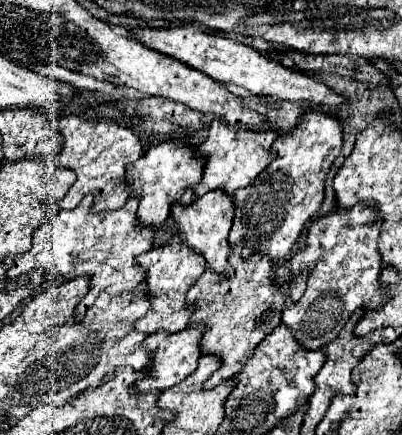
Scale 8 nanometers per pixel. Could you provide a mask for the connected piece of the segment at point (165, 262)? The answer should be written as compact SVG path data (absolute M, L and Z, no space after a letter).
M172 237L166 245L158 249L150 249L136 257L138 265L146 271L146 287L148 287L148 299L150 309L144 315L144 319L138 319L134 323L134 329L142 333L178 333L188 327L190 321L190 307L186 307L186 293L196 283L196 279L204 273L206 261L194 253L190 247L186 247L178 237Z

